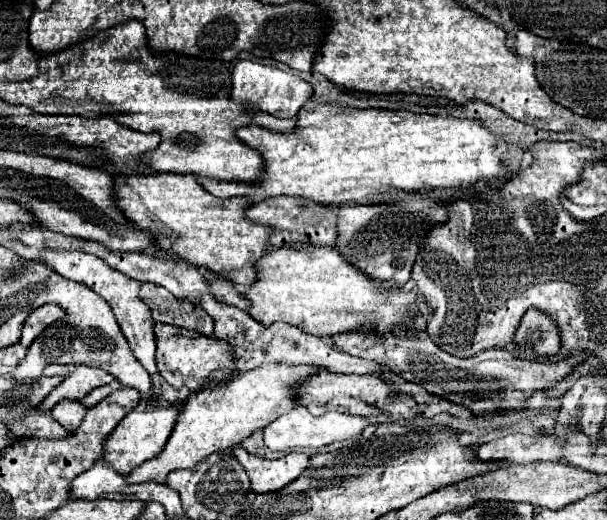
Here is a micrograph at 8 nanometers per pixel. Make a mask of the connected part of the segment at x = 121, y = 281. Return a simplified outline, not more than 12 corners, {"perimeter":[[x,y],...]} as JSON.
{"perimeter":[[41,249],[45,265],[99,293],[151,373],[155,323],[141,301],[143,283],[91,253]]}

